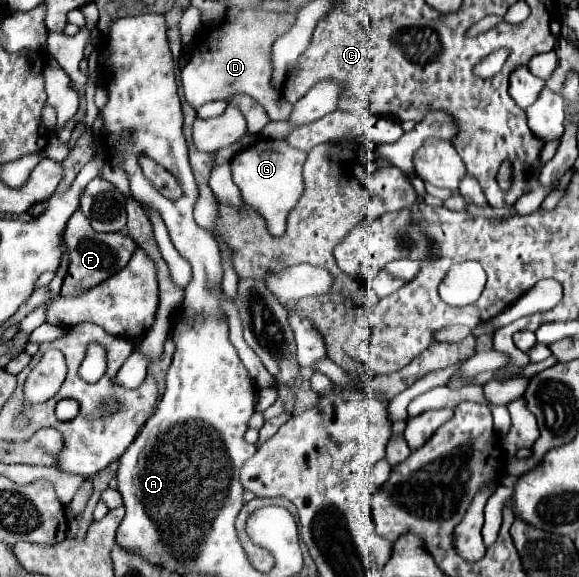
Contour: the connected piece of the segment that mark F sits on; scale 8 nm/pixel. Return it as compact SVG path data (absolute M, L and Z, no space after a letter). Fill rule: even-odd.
M76 210L72 214L72 218L68 220L68 226L64 230L64 244L66 244L68 256L70 256L68 276L64 280L64 290L68 290L68 292L86 290L92 284L100 284L102 280L110 278L114 272L120 272L128 264L132 252L136 250L136 242L126 234L120 234L120 232L102 234L102 232L92 230L90 222L86 220L86 216L80 210Z

